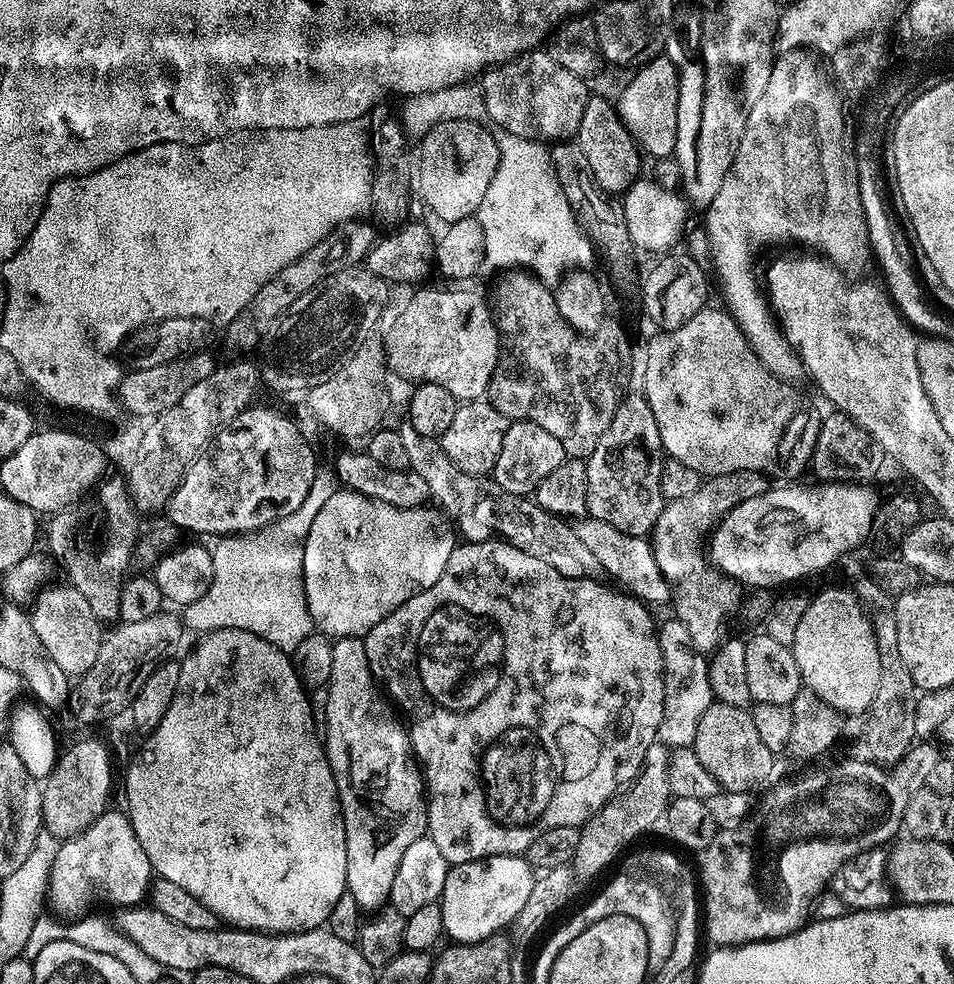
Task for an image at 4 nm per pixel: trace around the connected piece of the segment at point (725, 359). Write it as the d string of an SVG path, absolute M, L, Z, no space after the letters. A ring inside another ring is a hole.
M705 306L698 314L694 314L694 318L690 318L690 322L678 326L678 330L670 330L669 332L661 331L657 340L652 340L648 344L648 357L644 360L644 385L642 391L646 402L650 402L650 410L654 410L654 422L658 422L658 434L662 438L662 446L665 453L671 459L682 462L682 466L690 466L690 470L700 473L701 477L721 476L722 474L730 474L734 470L754 470L761 472L762 475L769 478L775 478L777 481L792 482L795 476L800 476L803 472L809 471L812 463L812 451L816 445L815 435L808 436L808 427L811 426L812 420L808 417L808 412L804 409L804 404L800 401L800 396L795 392L795 387L789 383L780 381L767 366L760 361L758 354L755 353L750 346L750 342L744 337L744 331L738 326L738 322L732 317L732 313L723 307Z

